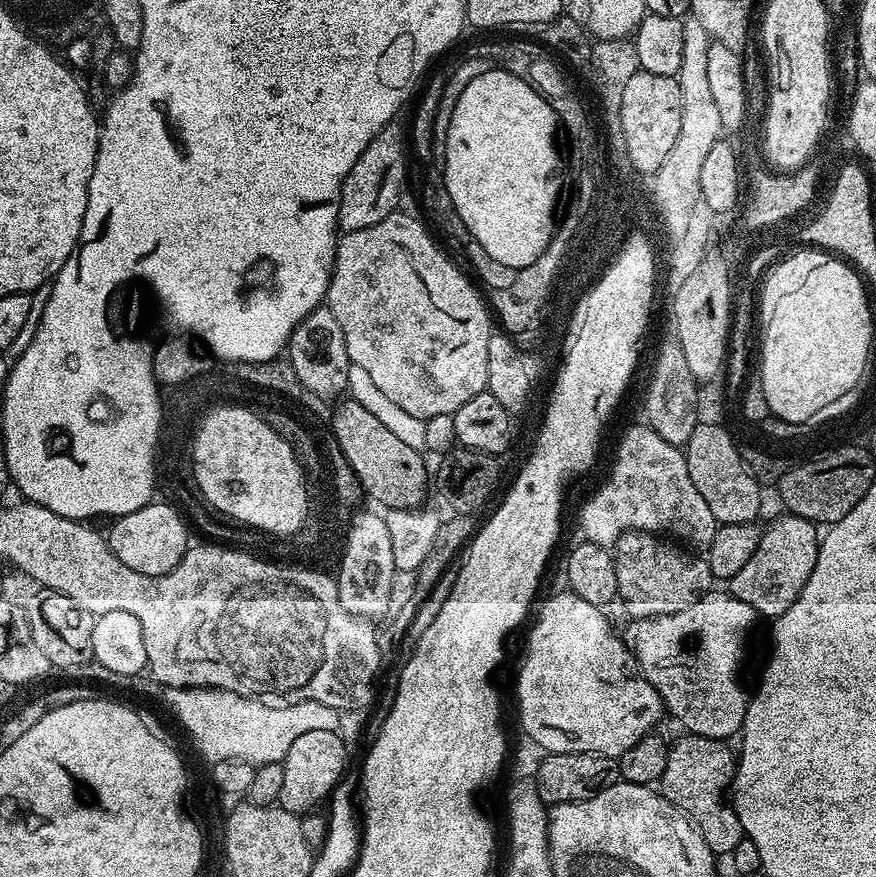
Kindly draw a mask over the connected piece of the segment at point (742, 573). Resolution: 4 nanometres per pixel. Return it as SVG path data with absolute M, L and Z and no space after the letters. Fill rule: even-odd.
M783 515L761 531L758 550L750 554L750 562L746 562L730 581L732 595L750 605L761 617L780 616L796 601L814 570L820 549L817 525L801 516Z

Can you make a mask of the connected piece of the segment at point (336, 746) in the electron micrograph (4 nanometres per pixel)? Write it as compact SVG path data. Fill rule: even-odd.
M310 730L299 738L294 738L290 750L282 761L282 794L278 804L297 814L308 814L313 811L315 804L322 805L332 795L332 790L345 775L348 767L350 748L343 744L338 732L330 730ZM346 767L346 768L344 768Z

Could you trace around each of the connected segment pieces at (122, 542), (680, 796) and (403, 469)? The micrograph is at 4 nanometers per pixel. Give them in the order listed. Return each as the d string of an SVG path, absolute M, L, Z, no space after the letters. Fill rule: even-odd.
M147 504L130 514L113 519L111 524L112 529L106 532L108 545L118 562L126 562L126 566L130 566L130 570L138 574L165 576L170 570L174 570L174 566L178 566L190 547L190 528L185 517L180 512L176 513L168 504Z
M684 734L681 740L671 741L666 770L664 776L658 781L658 788L663 796L696 827L698 834L702 834L702 842L706 842L706 846L710 846L710 850L720 858L727 857L738 846L738 842L745 839L742 822L738 822L736 811L726 799L732 787L732 777L736 774L738 763L733 749L731 752L728 746L723 740Z
M344 398L335 405L330 416L331 430L340 447L341 454L348 460L354 474L360 480L365 493L378 503L389 508L419 509L425 503L424 495L430 488L430 468L424 465L421 449L406 446L395 434L390 434L370 410L358 406L351 398Z

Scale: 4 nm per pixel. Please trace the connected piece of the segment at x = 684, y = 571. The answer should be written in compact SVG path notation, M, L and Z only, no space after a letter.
M642 531L625 532L614 545L617 597L631 619L678 613L692 606L714 586L707 559L663 537Z

